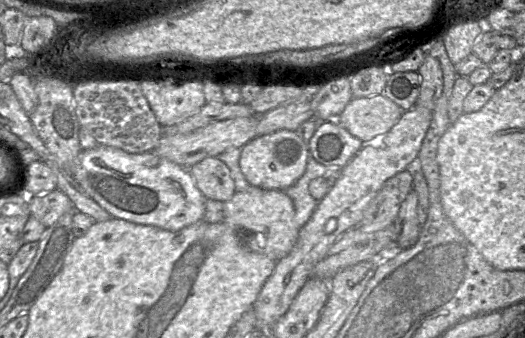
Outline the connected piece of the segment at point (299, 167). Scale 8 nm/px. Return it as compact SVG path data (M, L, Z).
M278 130L258 136L241 148L240 169L251 186L284 191L305 172L309 158L308 143L292 130Z

